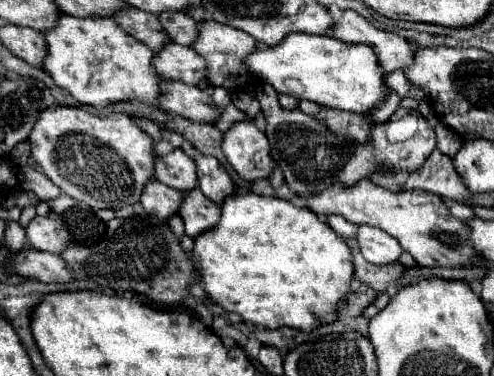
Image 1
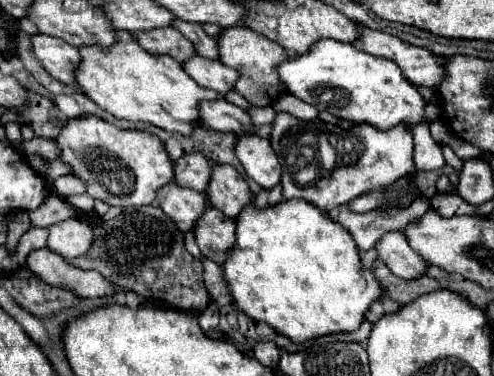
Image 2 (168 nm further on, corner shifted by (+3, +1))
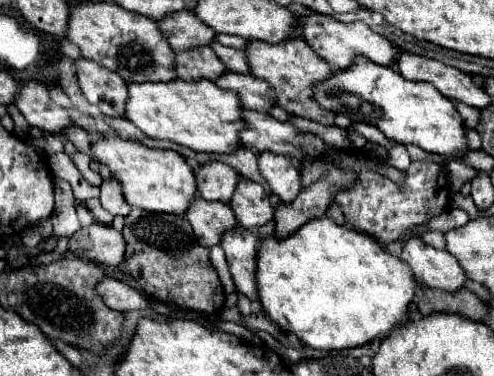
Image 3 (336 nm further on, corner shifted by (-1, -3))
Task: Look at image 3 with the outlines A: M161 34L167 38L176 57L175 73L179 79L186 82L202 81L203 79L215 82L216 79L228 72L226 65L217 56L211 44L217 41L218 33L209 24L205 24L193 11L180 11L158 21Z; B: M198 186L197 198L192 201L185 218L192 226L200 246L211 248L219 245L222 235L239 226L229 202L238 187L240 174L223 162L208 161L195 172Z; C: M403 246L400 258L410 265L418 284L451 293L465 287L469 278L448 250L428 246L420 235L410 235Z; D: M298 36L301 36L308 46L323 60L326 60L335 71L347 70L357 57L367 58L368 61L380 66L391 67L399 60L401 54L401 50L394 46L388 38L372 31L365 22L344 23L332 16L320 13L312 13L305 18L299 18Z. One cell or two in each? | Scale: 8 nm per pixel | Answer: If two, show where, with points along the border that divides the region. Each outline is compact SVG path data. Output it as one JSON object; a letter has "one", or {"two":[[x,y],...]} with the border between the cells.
{"A":{"two":[[210,46],[202,45],[175,53]]},"B":{"two":[[197,196],[213,200],[228,203]]},"C":"one","D":"one"}

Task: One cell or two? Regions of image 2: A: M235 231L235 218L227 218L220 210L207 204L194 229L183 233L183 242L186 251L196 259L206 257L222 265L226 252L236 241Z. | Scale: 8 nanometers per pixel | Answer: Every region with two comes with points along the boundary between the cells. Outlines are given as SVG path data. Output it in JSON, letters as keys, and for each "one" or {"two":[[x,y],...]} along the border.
{"A":{"two":[[193,230],[192,234],[195,243],[203,256]]}}

